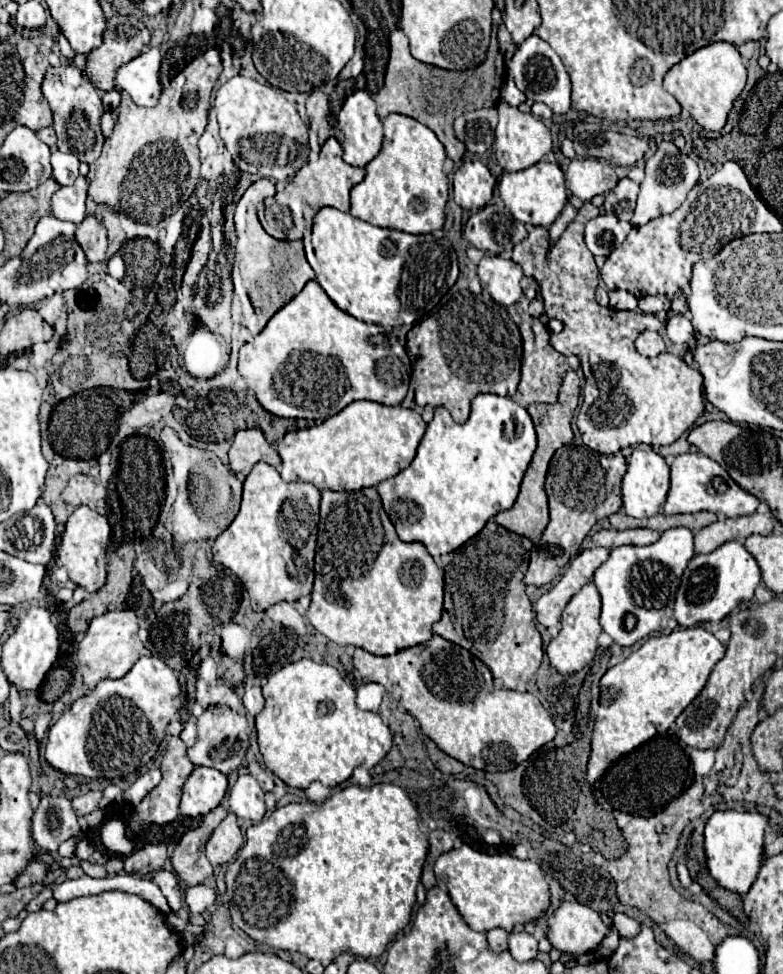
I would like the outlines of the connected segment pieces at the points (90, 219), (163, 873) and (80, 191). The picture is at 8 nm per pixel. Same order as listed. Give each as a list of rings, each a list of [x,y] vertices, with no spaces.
[[[87,216],[77,226],[75,240],[83,248],[87,262],[101,262],[101,260],[105,260],[107,232],[105,232],[105,226],[95,216]]]
[[[161,869],[159,870],[153,882],[161,888],[163,896],[167,898],[169,906],[173,912],[181,910],[181,892],[179,892],[179,882],[177,882],[177,876],[173,872]]]
[[[79,176],[71,186],[61,186],[51,198],[53,216],[59,220],[69,220],[73,224],[79,224],[85,218],[87,188],[89,180],[85,176]]]

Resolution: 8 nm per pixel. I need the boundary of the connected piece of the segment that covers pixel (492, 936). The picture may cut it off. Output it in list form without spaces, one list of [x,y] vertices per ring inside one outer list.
[[[495,928],[495,930],[489,930],[487,932],[487,940],[489,940],[489,946],[491,950],[495,952],[505,952],[507,950],[507,932],[501,930],[501,928]]]

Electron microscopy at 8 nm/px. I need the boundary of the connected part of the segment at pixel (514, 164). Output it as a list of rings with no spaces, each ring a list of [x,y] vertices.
[[[499,102],[497,110],[499,110],[499,132],[495,132],[493,148],[495,148],[497,162],[505,172],[525,170],[541,162],[543,156],[551,152],[551,146],[553,146],[551,132],[539,118],[535,118],[533,114],[523,114],[519,108],[511,108],[503,102]]]

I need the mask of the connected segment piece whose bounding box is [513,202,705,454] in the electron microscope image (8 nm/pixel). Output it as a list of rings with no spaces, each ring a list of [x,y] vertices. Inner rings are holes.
[[[585,202],[557,244],[549,248],[547,230],[529,228],[529,236],[513,248],[513,262],[523,268],[525,276],[533,276],[541,284],[545,314],[563,322],[563,330],[551,336],[551,346],[563,356],[579,356],[585,366],[591,364],[597,380],[595,390],[601,392],[601,396],[595,398],[593,388],[585,392],[587,396],[577,416],[577,428],[581,438],[585,438],[583,442],[601,454],[617,454],[633,444],[669,446],[687,432],[705,410],[703,376],[673,354],[645,358],[637,352],[637,336],[643,330],[659,330],[661,324],[657,324],[657,316],[639,310],[623,312],[603,308],[595,302],[599,270],[593,254],[589,254],[585,246],[583,228],[585,222],[597,214],[599,210],[591,202]]]

